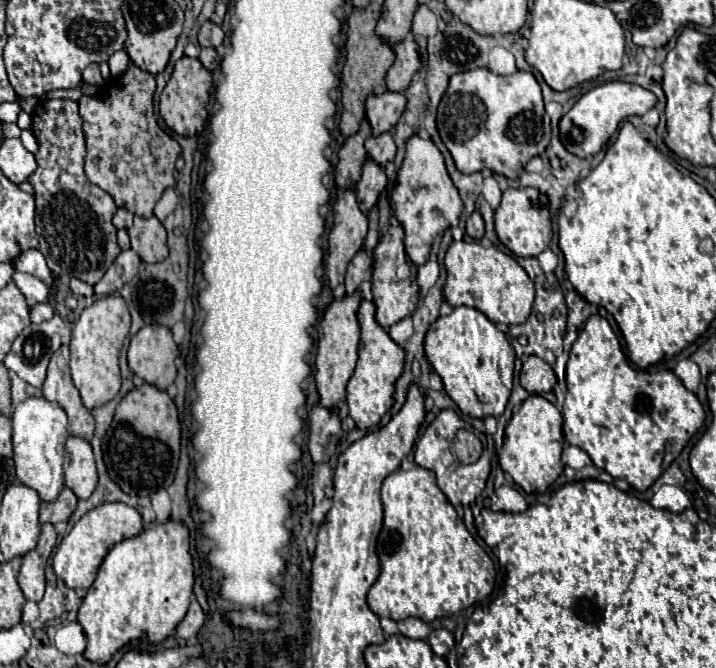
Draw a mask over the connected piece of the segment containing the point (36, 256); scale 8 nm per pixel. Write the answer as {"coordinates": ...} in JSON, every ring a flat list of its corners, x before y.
{"coordinates":[[26,250,20,254,20,258,14,262,14,268,20,272,28,272,36,278,40,278,42,282,48,282,48,286,54,288,54,280,50,274,50,268,46,266,44,256,38,250]]}

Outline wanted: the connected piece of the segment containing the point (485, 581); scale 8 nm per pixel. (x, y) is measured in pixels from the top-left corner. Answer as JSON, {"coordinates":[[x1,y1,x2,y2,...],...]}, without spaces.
{"coordinates":[[420,466,404,472,392,472,382,484,382,504,384,504,384,526,378,538,380,556,380,576,368,590,368,606,380,618,404,620,416,616,424,622,436,618,452,616,468,606,488,598,494,590,494,564,490,556,476,544,476,540,466,530,464,522,458,518,456,510,436,484,436,476]]}

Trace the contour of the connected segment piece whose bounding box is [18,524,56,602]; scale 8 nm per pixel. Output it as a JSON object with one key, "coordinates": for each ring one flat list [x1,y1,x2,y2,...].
{"coordinates":[[44,524,42,532,40,532,38,546,22,558,18,584,20,584,26,600,32,600,32,602,40,602,42,600,44,588,46,588,44,568,46,568,46,562,48,562,54,546,56,546,54,526,52,524]]}

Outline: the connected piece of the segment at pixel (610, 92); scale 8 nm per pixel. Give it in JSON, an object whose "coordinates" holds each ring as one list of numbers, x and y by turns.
{"coordinates":[[608,82,602,86,592,88,590,92,586,92,568,114,562,116,560,120,560,140,566,146,568,152,580,156,580,158,588,158,594,156,596,152,600,152,600,148,608,142,608,138,616,132,618,124,628,118,628,116,642,116,646,114,650,108,654,108,656,104,656,96,638,86,638,84,626,84,626,82]]}

